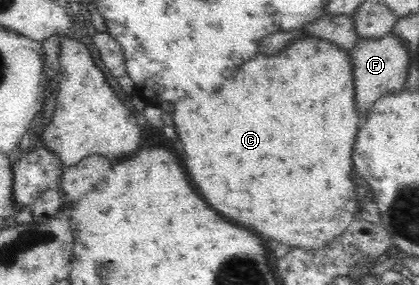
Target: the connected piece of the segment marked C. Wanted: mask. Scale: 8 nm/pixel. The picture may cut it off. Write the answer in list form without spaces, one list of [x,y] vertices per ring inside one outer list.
[[[306,37],[302,41],[292,43],[288,49],[284,49],[278,55],[272,55],[272,57],[256,55],[246,65],[242,65],[242,69],[238,69],[238,73],[234,73],[234,77],[230,77],[218,93],[212,93],[212,95],[200,93],[198,97],[188,97],[184,101],[178,101],[174,105],[172,117],[174,117],[174,127],[178,131],[178,139],[184,145],[184,165],[186,165],[186,171],[188,171],[192,183],[196,185],[200,195],[206,199],[206,203],[212,209],[220,211],[226,219],[232,219],[244,227],[250,227],[252,231],[256,231],[262,237],[276,239],[276,241],[290,245],[290,247],[320,249],[326,247],[330,241],[334,241],[338,235],[342,235],[359,212],[359,207],[356,207],[359,201],[350,173],[352,173],[352,149],[354,149],[356,133],[358,133],[363,119],[356,107],[353,70],[351,53],[333,45],[330,41]]]

